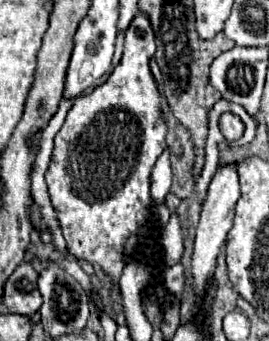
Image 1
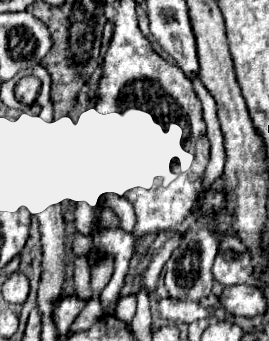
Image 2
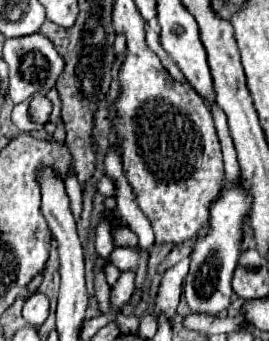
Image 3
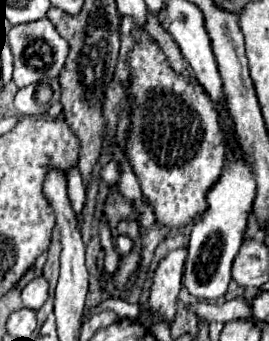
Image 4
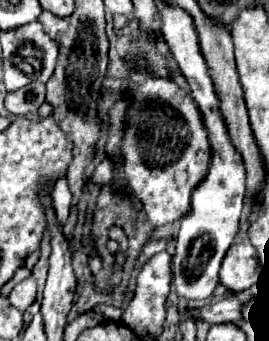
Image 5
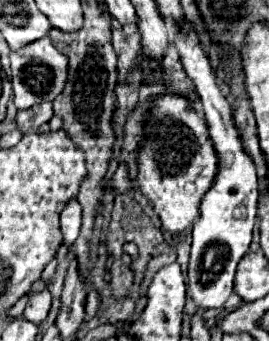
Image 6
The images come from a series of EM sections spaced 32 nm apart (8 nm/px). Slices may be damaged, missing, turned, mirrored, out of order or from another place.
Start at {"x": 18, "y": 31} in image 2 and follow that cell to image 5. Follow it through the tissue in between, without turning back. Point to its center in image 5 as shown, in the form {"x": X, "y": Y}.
{"x": 30, "y": 57}

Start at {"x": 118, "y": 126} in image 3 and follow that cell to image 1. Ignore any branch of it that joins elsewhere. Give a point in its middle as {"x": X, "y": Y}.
{"x": 97, "y": 181}

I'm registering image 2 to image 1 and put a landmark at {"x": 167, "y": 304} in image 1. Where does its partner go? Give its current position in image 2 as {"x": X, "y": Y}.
{"x": 85, "y": 269}

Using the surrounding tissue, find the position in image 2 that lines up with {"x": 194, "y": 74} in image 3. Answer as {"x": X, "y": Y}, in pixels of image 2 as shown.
{"x": 183, "y": 59}

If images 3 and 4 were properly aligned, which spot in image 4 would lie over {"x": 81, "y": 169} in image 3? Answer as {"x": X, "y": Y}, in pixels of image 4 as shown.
{"x": 82, "y": 154}

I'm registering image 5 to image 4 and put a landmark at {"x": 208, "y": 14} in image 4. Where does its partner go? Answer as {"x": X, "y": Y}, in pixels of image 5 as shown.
{"x": 197, "y": 17}

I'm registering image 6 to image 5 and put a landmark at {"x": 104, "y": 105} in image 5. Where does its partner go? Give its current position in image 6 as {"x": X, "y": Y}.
{"x": 113, "y": 117}

